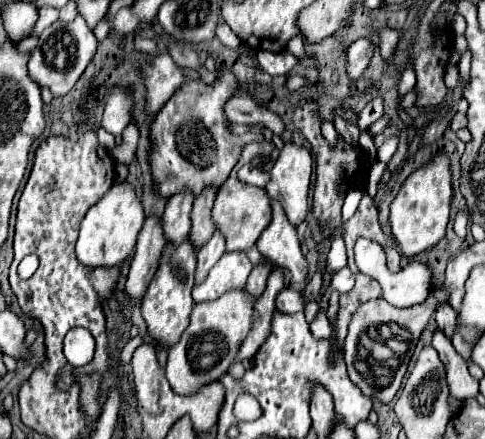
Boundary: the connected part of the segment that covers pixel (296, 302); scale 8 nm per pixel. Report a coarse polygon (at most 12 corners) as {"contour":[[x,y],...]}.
{"contour":[[283,287],[277,295],[277,311],[295,313],[305,307],[301,293]]}

